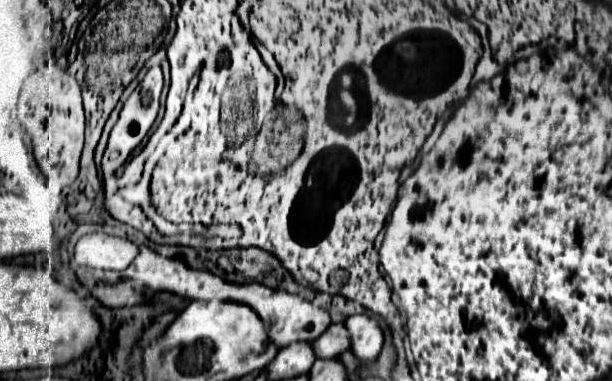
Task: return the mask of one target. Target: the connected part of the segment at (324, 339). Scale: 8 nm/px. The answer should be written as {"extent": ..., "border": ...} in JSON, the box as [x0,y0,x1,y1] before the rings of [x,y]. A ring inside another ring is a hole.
{"extent":[312,324,350,360],"border":[[[344,324],[328,326],[328,330],[324,334],[320,334],[320,338],[316,338],[312,342],[316,358],[322,358],[322,360],[340,356],[344,350],[348,350],[348,346],[350,346],[350,340],[348,340]]]}

